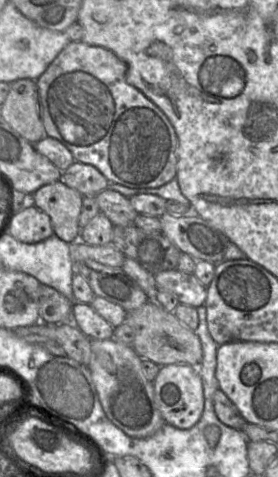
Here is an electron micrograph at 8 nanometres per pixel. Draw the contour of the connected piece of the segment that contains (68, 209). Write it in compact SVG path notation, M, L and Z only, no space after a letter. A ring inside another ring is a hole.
M59 180L40 187L32 196L34 205L50 217L55 235L68 244L79 240L81 193Z

